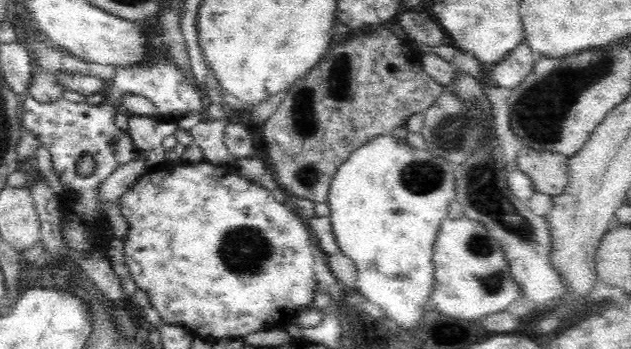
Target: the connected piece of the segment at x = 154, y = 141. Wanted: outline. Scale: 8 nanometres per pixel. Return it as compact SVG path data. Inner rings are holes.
M139 115L129 117L127 132L135 147L145 155L145 165L149 170L164 166L164 139L180 128L176 122L162 120L157 116Z

